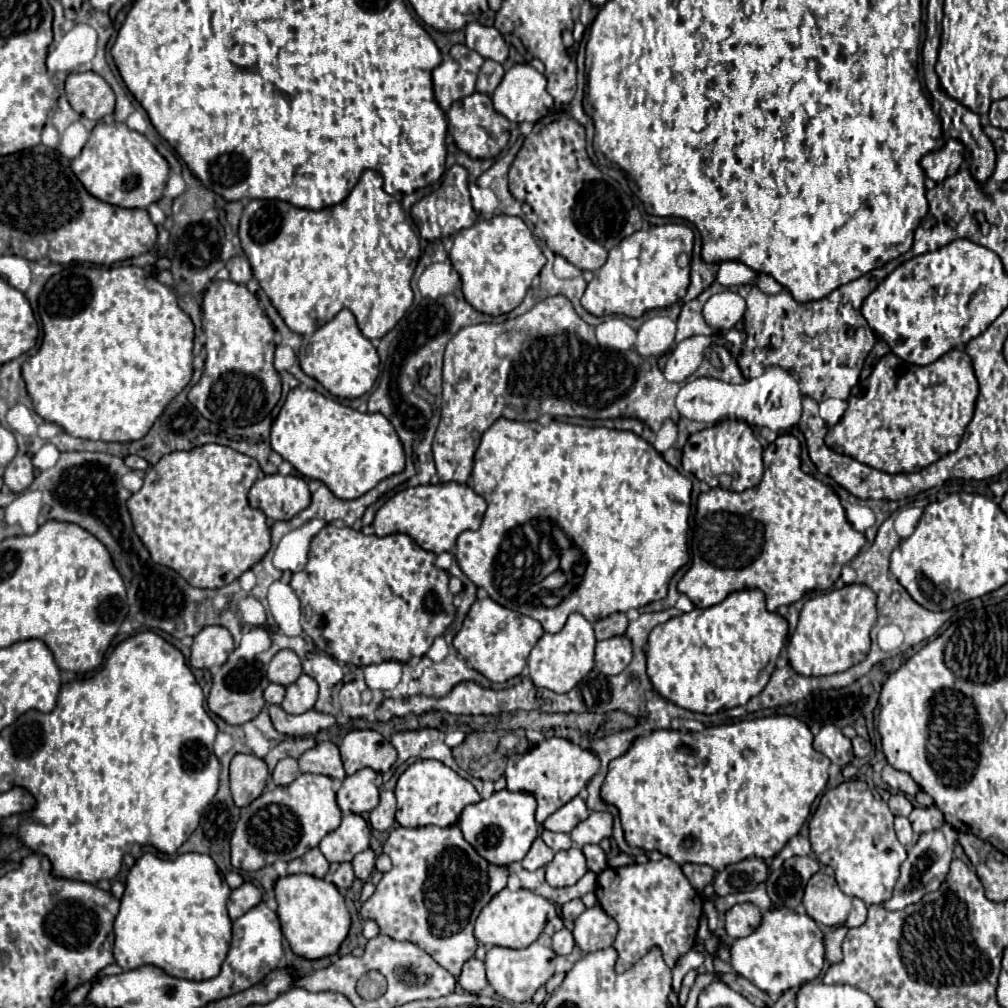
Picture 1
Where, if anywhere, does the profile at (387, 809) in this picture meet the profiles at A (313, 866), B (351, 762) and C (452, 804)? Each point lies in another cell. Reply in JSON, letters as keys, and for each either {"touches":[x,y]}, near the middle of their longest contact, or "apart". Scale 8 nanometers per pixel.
{"A":"apart","B":"apart","C":{"touches":[395,808]}}

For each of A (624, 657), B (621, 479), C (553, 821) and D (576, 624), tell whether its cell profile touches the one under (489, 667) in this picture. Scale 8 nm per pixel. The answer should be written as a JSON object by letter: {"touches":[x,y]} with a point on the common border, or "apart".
{"A":"apart","B":{"touches":[518,612]},"C":"apart","D":{"touches":[531,650]}}

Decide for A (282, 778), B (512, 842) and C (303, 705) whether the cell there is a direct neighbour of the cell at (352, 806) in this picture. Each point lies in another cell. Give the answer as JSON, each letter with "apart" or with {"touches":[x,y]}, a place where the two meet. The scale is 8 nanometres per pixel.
{"A":"apart","B":"apart","C":"apart"}

